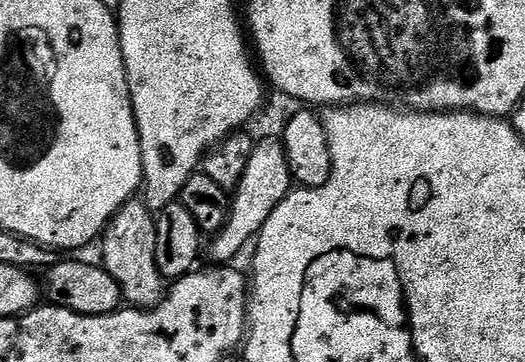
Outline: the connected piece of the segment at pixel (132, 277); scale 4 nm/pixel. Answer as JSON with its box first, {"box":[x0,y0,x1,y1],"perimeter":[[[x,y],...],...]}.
{"box":[101,198,165,310],"perimeter":[[[132,198],[121,206],[119,213],[110,220],[101,233],[103,260],[101,267],[113,274],[123,291],[123,299],[130,307],[150,310],[165,295],[165,277],[157,266],[157,216],[142,199]]]}

